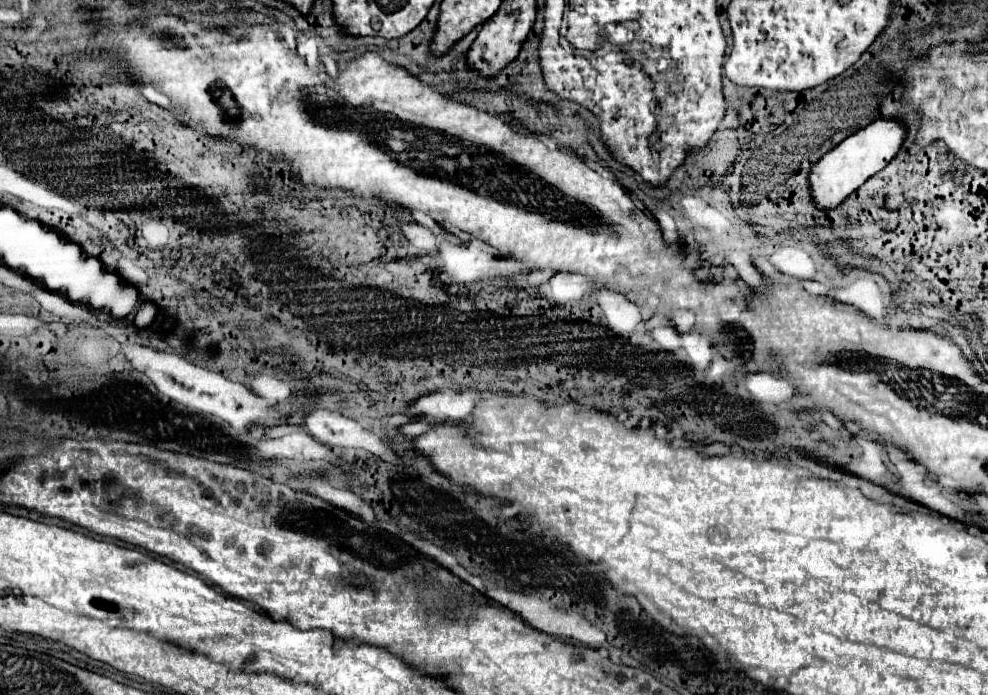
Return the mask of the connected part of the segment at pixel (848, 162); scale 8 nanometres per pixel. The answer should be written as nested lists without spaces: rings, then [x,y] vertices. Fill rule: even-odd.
[[[879,119],[869,123],[867,127],[855,131],[849,135],[841,145],[837,145],[833,151],[821,157],[821,161],[811,169],[809,185],[813,189],[813,199],[821,209],[831,209],[845,199],[845,195],[851,195],[861,183],[865,183],[871,175],[879,173],[899,151],[901,143],[905,139],[905,131],[899,125],[899,121],[893,119]]]

